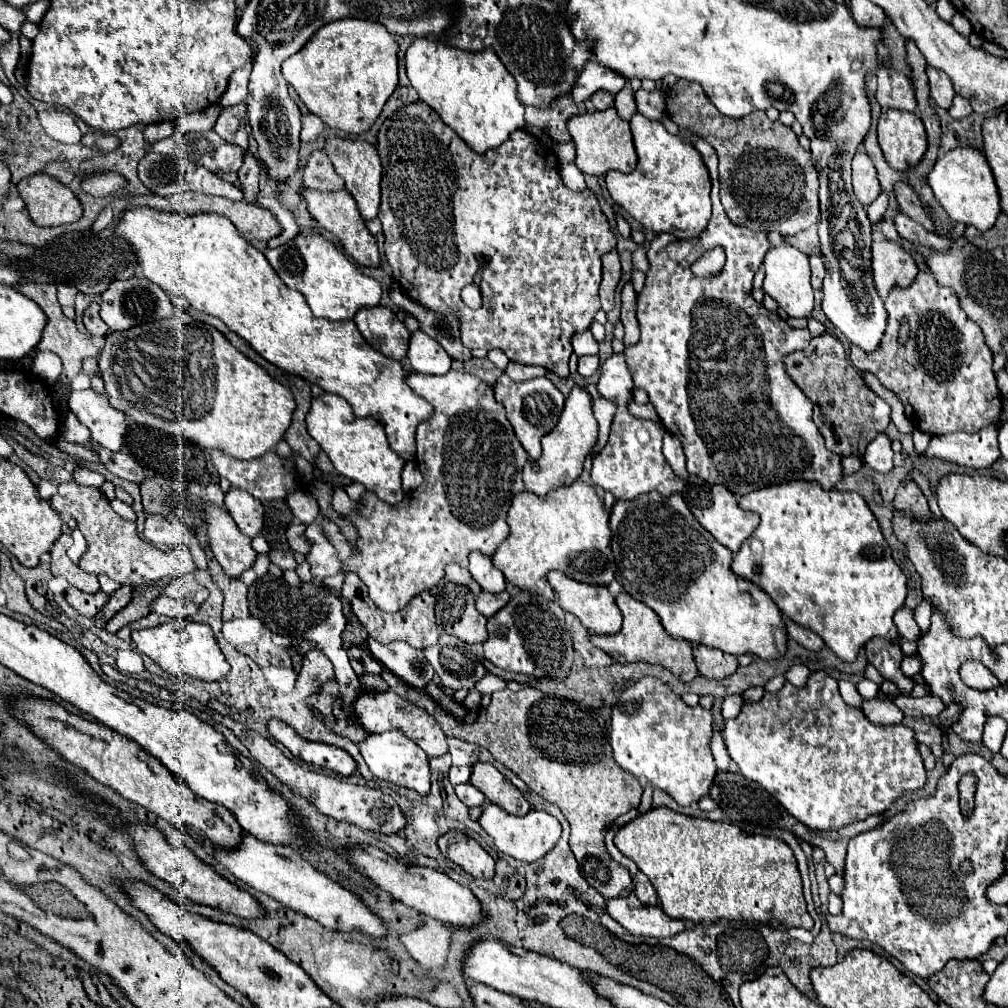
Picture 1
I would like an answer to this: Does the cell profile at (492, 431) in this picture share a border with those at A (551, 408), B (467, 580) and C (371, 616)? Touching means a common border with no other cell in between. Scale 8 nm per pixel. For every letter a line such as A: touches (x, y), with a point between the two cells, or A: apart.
A: touches (510, 423)
B: touches (450, 564)
C: touches (374, 602)

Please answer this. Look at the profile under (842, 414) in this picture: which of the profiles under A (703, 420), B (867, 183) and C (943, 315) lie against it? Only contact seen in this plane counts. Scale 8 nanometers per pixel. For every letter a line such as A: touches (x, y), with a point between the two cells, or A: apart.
A: touches (808, 398)
B: apart
C: touches (854, 365)

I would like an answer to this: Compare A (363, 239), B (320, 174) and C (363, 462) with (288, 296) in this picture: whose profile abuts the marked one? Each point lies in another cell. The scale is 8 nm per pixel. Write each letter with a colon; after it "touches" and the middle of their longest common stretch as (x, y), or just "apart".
A: apart
B: apart
C: touches (372, 419)

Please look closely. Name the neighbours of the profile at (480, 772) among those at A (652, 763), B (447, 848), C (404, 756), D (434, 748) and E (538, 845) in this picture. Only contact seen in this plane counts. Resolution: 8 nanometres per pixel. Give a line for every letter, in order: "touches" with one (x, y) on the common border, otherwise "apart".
A: apart
B: apart
C: apart
D: apart
E: touches (507, 811)

